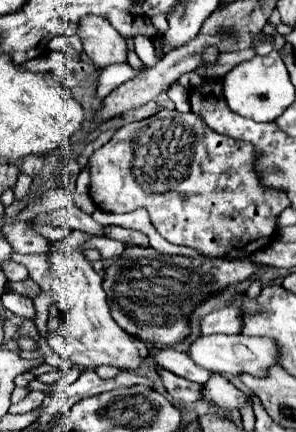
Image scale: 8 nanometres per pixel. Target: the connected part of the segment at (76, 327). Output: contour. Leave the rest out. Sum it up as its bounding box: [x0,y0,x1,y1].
[47,250,149,370]

